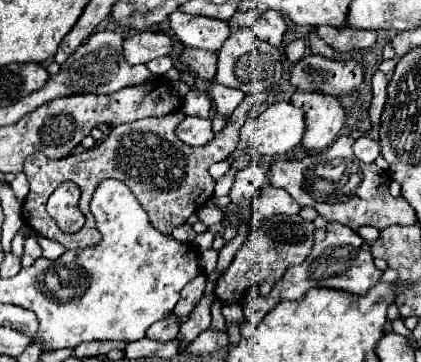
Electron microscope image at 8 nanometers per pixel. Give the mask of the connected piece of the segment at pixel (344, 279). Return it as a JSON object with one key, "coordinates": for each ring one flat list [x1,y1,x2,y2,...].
{"coordinates":[[329,222,325,228,315,230,315,244,313,244,311,254,305,258,305,264,299,264,297,268,289,268,289,272,285,272,285,276,281,280,277,280,277,284,271,288,271,292,267,296,257,296,257,300,253,300,245,306,245,314,247,314,247,320,253,326,257,326,277,302,301,300,309,288,325,286,325,288,345,290,345,292,353,292,353,294,365,294,369,288,373,288,379,282,381,274,383,272,377,270,373,264,369,244,355,230,351,230,343,224,337,224,337,222,333,222,333,224]]}

